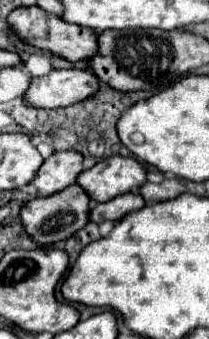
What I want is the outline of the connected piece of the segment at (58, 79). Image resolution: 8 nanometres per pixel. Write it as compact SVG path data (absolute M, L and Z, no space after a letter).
M52 70L48 76L34 78L24 98L34 108L64 108L94 96L98 88L100 80L92 70Z

